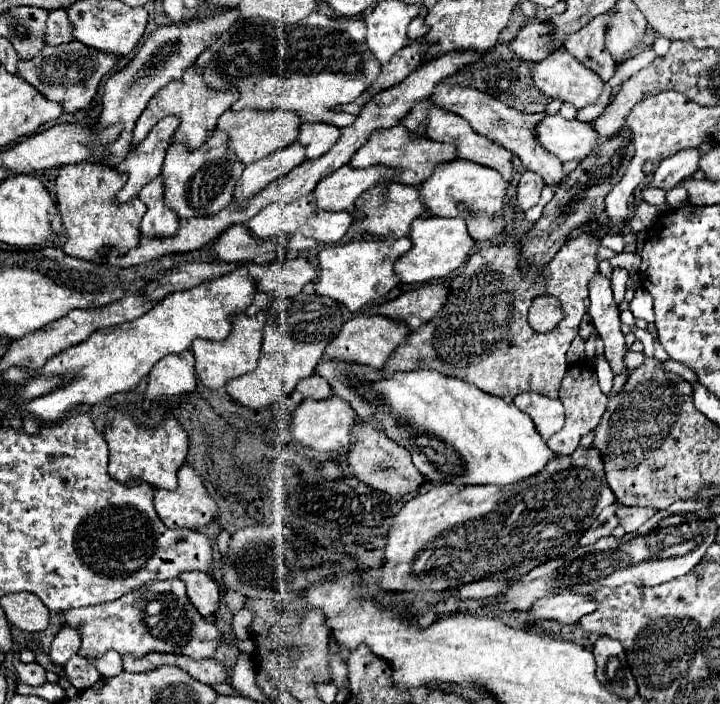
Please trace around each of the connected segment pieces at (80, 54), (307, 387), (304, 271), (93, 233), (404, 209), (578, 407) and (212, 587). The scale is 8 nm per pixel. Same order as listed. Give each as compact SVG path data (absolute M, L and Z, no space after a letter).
M68 42L60 46L44 46L40 54L30 60L18 60L18 76L34 86L44 98L62 104L64 112L76 112L90 106L94 94L98 92L100 80L116 66L118 58L100 54L98 50L88 50L80 42Z
M318 374L308 376L302 382L298 382L296 390L302 392L304 398L314 398L314 400L322 400L322 398L330 398L332 396L330 384L322 376L318 376Z
M302 256L288 262L272 262L266 266L248 264L252 278L256 280L256 298L244 314L254 316L274 298L290 298L302 292L310 282L318 280L316 268Z
M82 162L82 164L66 164L60 166L56 178L56 196L58 208L62 212L62 222L68 232L68 240L62 250L68 256L92 260L96 264L102 262L102 250L116 246L120 252L128 252L128 248L138 246L138 224L146 212L146 206L140 198L132 198L128 202L118 202L116 194L124 186L126 174L118 172L100 162Z
M390 184L388 188L372 188L366 194L360 196L360 202L356 202L356 208L360 212L366 214L366 220L362 220L362 228L378 238L400 238L400 236L408 236L410 232L410 224L420 218L426 212L426 206L420 200L420 192L414 186L406 186L406 184Z
M586 362L580 364L572 364L566 370L566 376L562 380L560 386L560 400L566 408L566 424L560 432L556 432L550 440L548 440L548 448L552 452L556 452L558 456L568 456L576 450L576 446L580 444L580 438L586 436L590 430L594 430L600 424L600 418L608 406L608 398L606 394L600 390L598 386L598 378L596 372L592 372L592 364L588 366Z
M194 570L194 572L182 572L178 578L186 584L188 600L196 606L196 610L204 618L212 616L218 610L220 586L216 584L216 580L212 580L212 576Z

